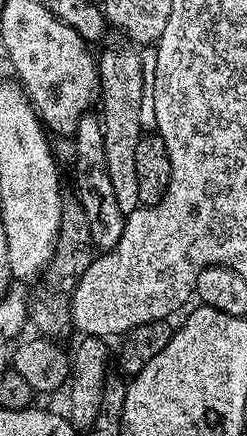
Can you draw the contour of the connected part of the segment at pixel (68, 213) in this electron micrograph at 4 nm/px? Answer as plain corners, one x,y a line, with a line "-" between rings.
64,199
61,226
55,239
55,252
51,256
47,271
41,277
41,283
38,285
40,288
32,294
31,300
29,296
31,324
38,329
38,333
49,338
58,338
57,336
68,332
71,323
69,295
74,290
79,276
85,274
85,270
89,270
96,255
97,249
89,234
89,218
85,218
85,210
81,208
77,199

